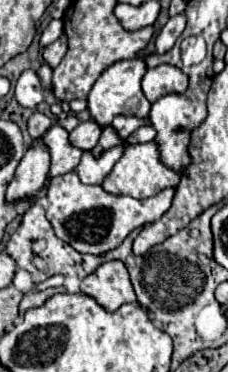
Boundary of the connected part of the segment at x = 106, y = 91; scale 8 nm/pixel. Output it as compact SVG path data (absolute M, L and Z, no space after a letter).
M136 57L136 59L126 59L126 61L118 61L114 65L110 65L98 77L98 81L94 83L94 87L88 95L88 111L100 127L110 125L116 115L134 115L134 117L140 117L140 119L148 119L150 101L144 97L142 87L140 87L144 73L146 73L144 59Z

